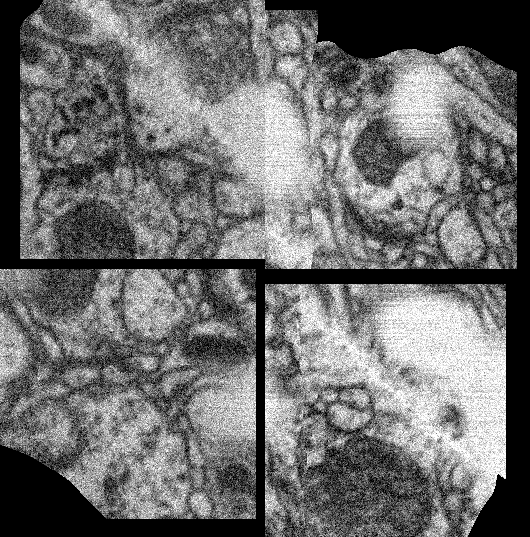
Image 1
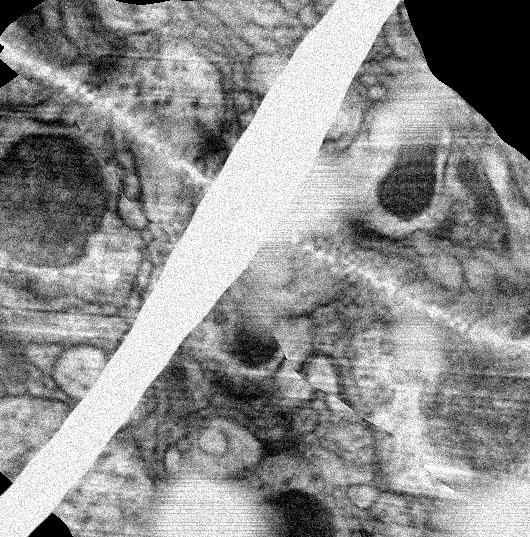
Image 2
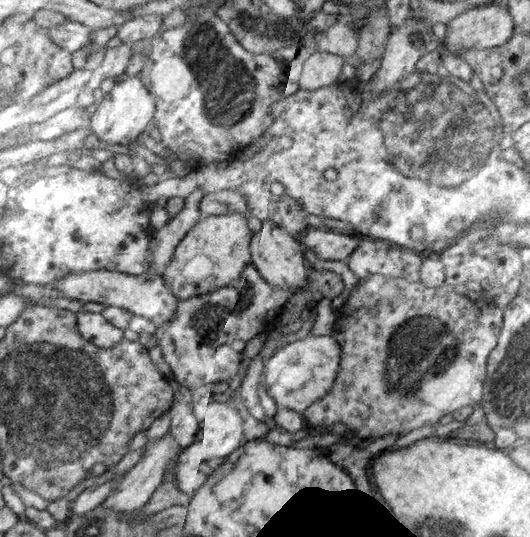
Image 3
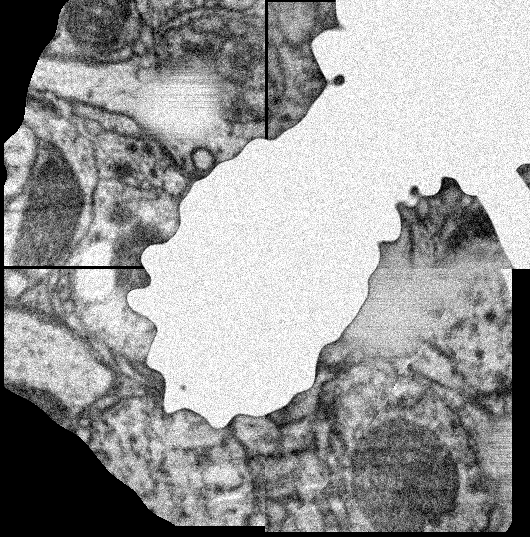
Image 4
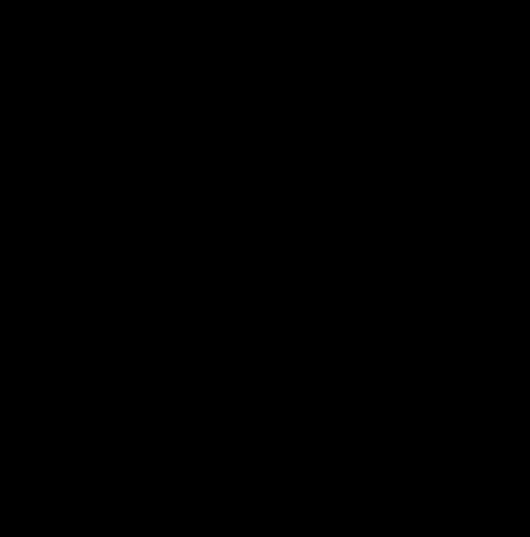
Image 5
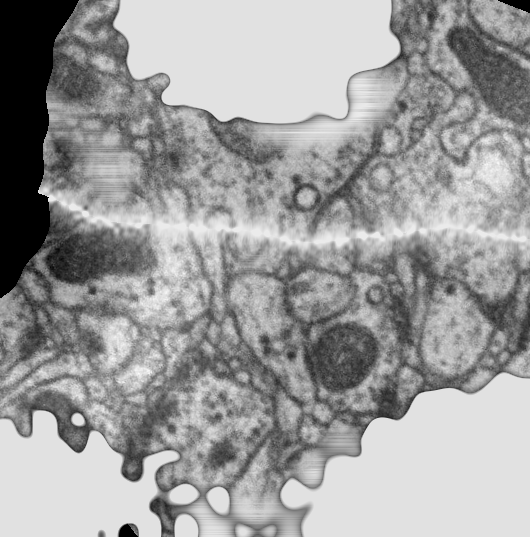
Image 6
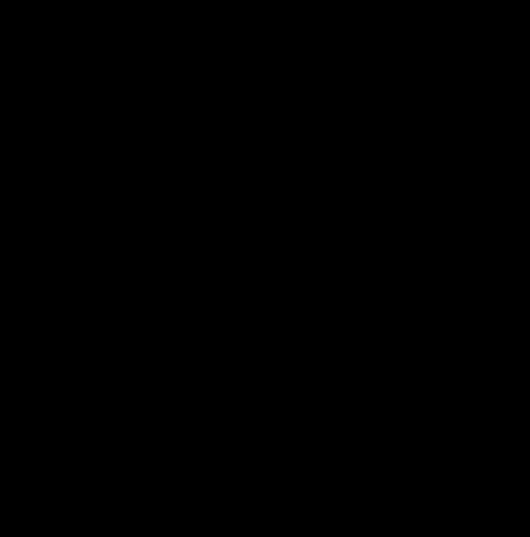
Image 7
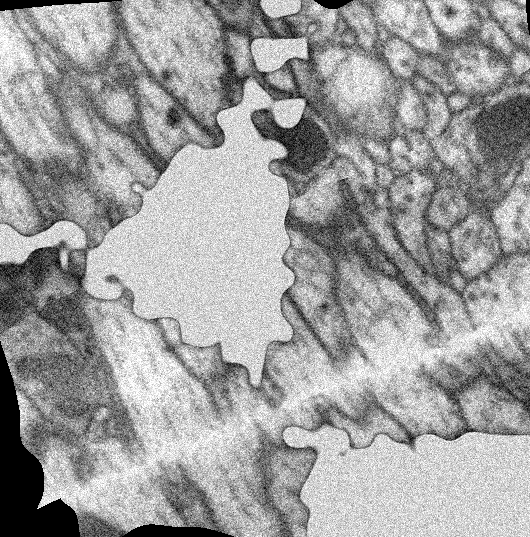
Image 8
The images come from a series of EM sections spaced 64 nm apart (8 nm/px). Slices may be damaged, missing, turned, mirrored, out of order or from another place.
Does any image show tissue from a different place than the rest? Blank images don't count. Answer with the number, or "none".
8

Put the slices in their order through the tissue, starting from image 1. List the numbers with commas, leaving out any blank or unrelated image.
1, 2, 3, 4, 6

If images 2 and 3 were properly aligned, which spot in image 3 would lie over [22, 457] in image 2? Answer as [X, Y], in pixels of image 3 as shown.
[249, 528]

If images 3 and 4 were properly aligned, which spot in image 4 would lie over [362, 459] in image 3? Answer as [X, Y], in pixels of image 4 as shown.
[119, 383]

